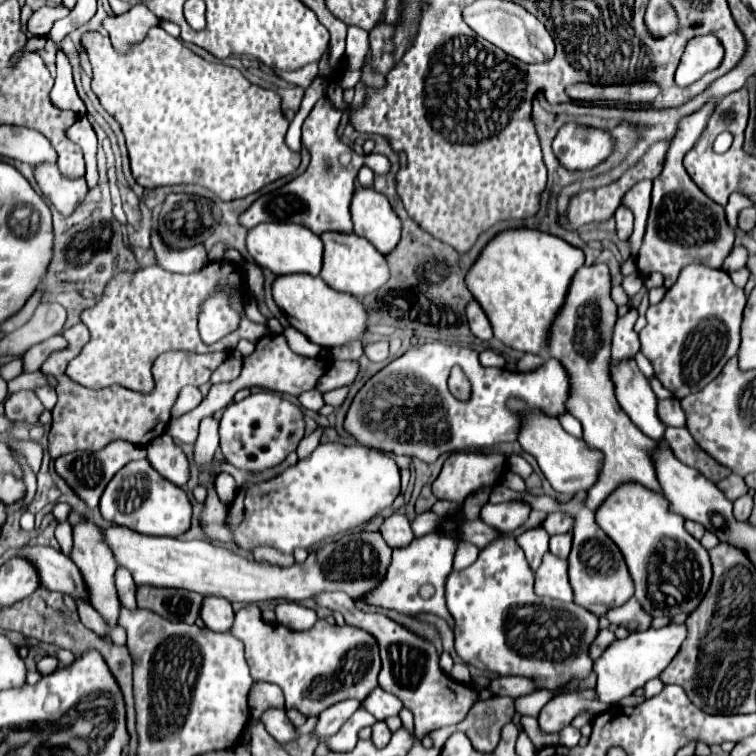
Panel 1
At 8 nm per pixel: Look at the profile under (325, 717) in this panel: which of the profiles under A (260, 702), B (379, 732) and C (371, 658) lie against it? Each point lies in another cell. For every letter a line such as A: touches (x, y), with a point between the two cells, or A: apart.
A: apart
B: apart
C: touches (338, 702)

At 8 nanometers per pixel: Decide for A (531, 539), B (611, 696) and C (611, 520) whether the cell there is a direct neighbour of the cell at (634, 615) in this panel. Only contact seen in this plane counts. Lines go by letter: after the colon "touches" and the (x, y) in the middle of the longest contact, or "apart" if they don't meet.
A: apart
B: touches (639, 630)
C: touches (642, 607)

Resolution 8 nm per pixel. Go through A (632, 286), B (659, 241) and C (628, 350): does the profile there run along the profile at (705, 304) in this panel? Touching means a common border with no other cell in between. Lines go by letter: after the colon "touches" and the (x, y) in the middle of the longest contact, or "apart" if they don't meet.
A: apart
B: touches (691, 263)
C: touches (639, 342)

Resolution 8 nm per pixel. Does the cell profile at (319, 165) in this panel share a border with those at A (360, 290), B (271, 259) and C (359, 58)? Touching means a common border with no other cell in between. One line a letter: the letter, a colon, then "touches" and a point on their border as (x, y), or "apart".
A: touches (336, 232)
B: touches (287, 222)
C: apart

